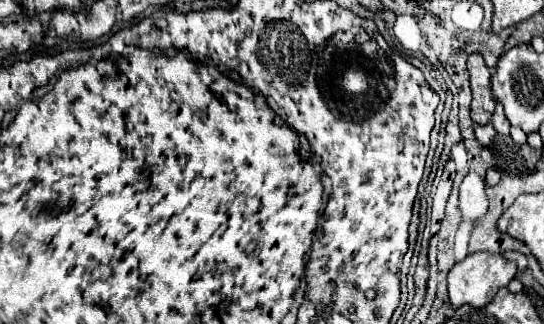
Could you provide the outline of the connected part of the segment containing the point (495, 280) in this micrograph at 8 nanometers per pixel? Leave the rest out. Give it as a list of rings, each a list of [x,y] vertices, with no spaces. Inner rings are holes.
[[[470,253],[464,261],[456,263],[448,273],[448,297],[454,307],[460,307],[464,303],[474,307],[484,307],[488,301],[494,299],[496,291],[500,287],[506,287],[510,279],[514,279],[518,267],[516,263],[504,259],[498,253]]]

